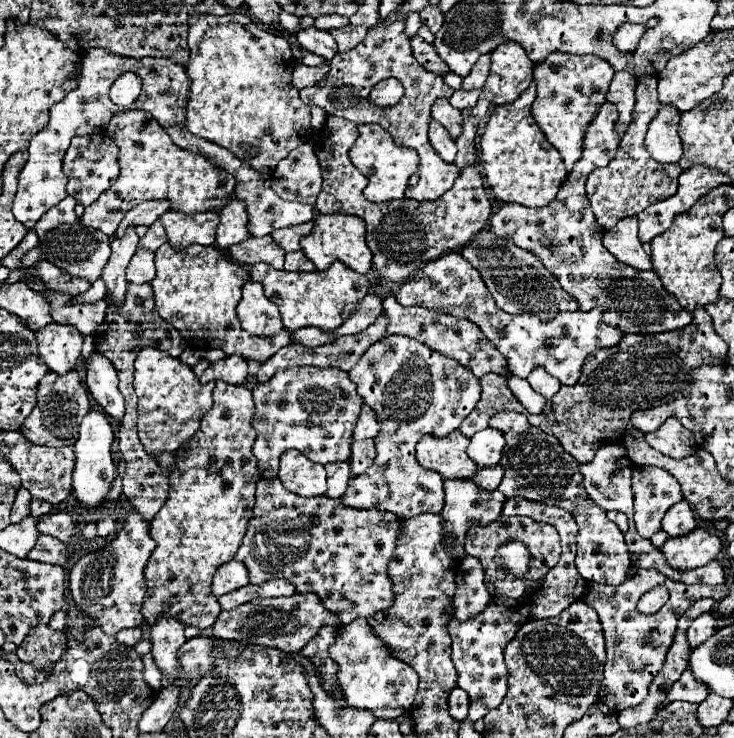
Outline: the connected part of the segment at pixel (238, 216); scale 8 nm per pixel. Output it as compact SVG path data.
M231 200L229 206L223 208L221 220L217 226L217 236L215 244L219 248L231 248L233 244L241 244L251 238L249 228L247 228L247 208L245 202Z

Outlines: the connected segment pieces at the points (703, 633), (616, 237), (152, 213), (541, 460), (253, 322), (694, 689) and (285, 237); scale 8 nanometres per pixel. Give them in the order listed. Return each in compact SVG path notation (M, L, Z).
M705 612L699 618L695 618L693 624L687 630L687 638L689 638L691 650L695 650L709 636L713 636L713 632L715 632L715 616L713 616L713 612Z
M629 216L623 218L615 228L603 234L605 248L623 264L633 266L637 270L651 270L653 262L651 256L645 254L643 244L637 236L637 218Z
M153 200L153 202L141 202L139 206L131 208L127 212L127 216L123 218L123 222L119 224L117 232L113 238L119 238L125 234L125 230L133 224L145 224L145 226L151 226L163 212L167 212L169 206L165 204L165 200Z
M497 412L489 426L497 428L505 436L505 448L501 466L505 468L505 476L499 484L499 490L503 496L523 496L527 500L545 502L549 506L565 508L573 514L579 534L577 534L577 558L575 566L579 574L585 580L601 582L601 584L621 584L627 578L631 556L623 538L623 532L617 530L617 524L613 524L605 510L593 504L593 500L587 496L583 486L583 476L579 472L579 462L565 452L565 448L559 444L559 440L553 434L545 434L541 428L531 426L525 414L517 412Z
M251 280L243 288L243 298L237 304L237 316L241 328L253 336L275 336L285 330L277 306L267 300L263 286Z
M687 668L687 670L681 674L681 678L677 680L677 684L673 684L673 688L671 688L671 692L669 692L669 700L667 700L665 704L661 704L661 708L667 706L667 704L673 702L673 700L685 700L685 702L695 702L695 704L699 704L699 702L703 702L703 700L707 698L709 692L711 692L709 686L707 686L707 684L701 684L701 682L693 676L691 668Z
M305 222L305 224L297 224L297 226L289 226L289 228L281 228L277 232L271 234L271 238L275 240L275 244L287 254L287 252L295 252L301 250L299 246L299 238L309 234L313 228L313 222Z

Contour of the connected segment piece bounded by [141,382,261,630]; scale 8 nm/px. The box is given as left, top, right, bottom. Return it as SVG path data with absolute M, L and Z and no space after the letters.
M217 382L213 390L213 408L201 418L199 430L175 452L177 464L169 476L169 498L151 520L151 538L157 542L157 548L153 550L145 566L147 594L141 606L141 614L149 626L153 626L159 616L169 614L185 626L205 630L213 626L215 618L221 612L217 598L211 594L211 580L215 570L221 564L233 560L237 554L253 510L255 482L261 478L257 460L251 452L253 440L257 438L257 432L251 426L253 414L255 404L247 386L231 386L225 382Z

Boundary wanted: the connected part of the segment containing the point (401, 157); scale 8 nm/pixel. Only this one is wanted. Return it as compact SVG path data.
M373 124L359 126L359 136L357 136L349 156L351 156L351 162L369 180L367 188L363 190L363 194L371 202L389 202L389 200L403 198L403 194L407 190L407 180L419 170L417 152L401 148L401 146L395 146L393 138L383 128L381 126L373 126Z

